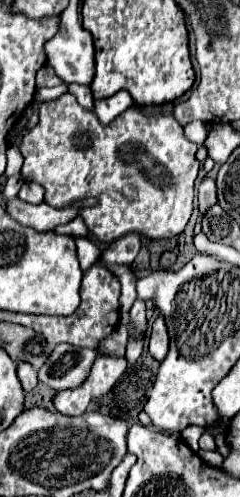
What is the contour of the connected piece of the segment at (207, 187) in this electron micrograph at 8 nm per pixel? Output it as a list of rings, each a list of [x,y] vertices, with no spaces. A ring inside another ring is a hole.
[[[205,178],[201,182],[197,200],[199,200],[199,214],[207,212],[213,204],[217,204],[217,192],[215,192],[215,180],[213,178]]]

